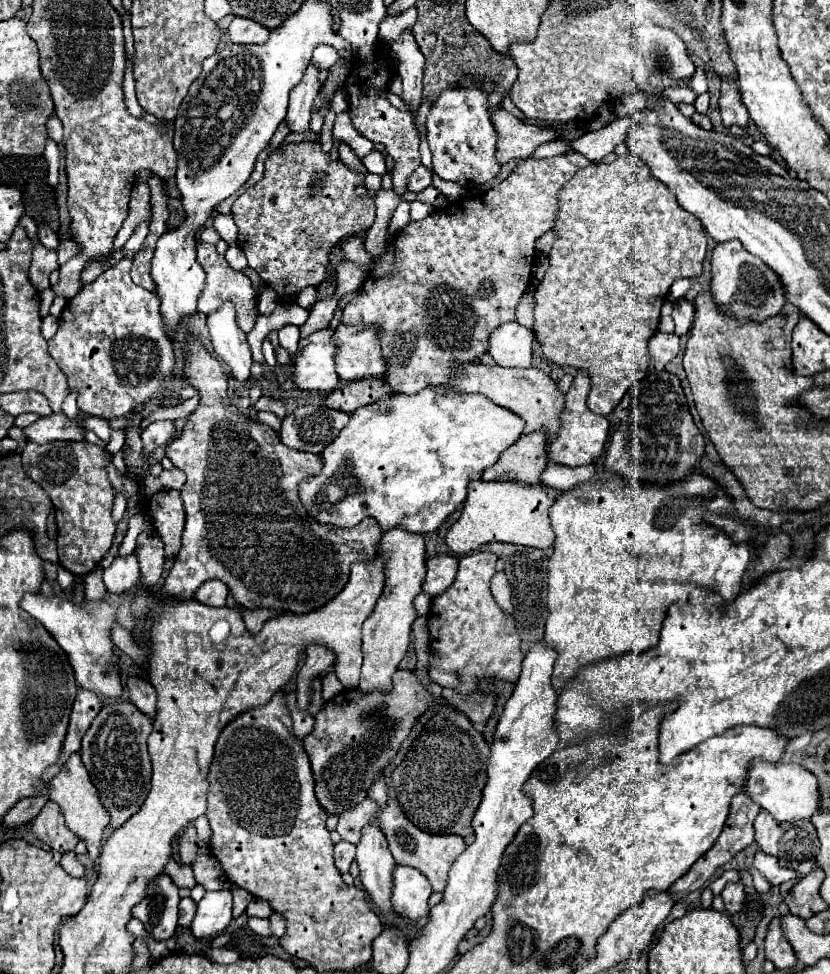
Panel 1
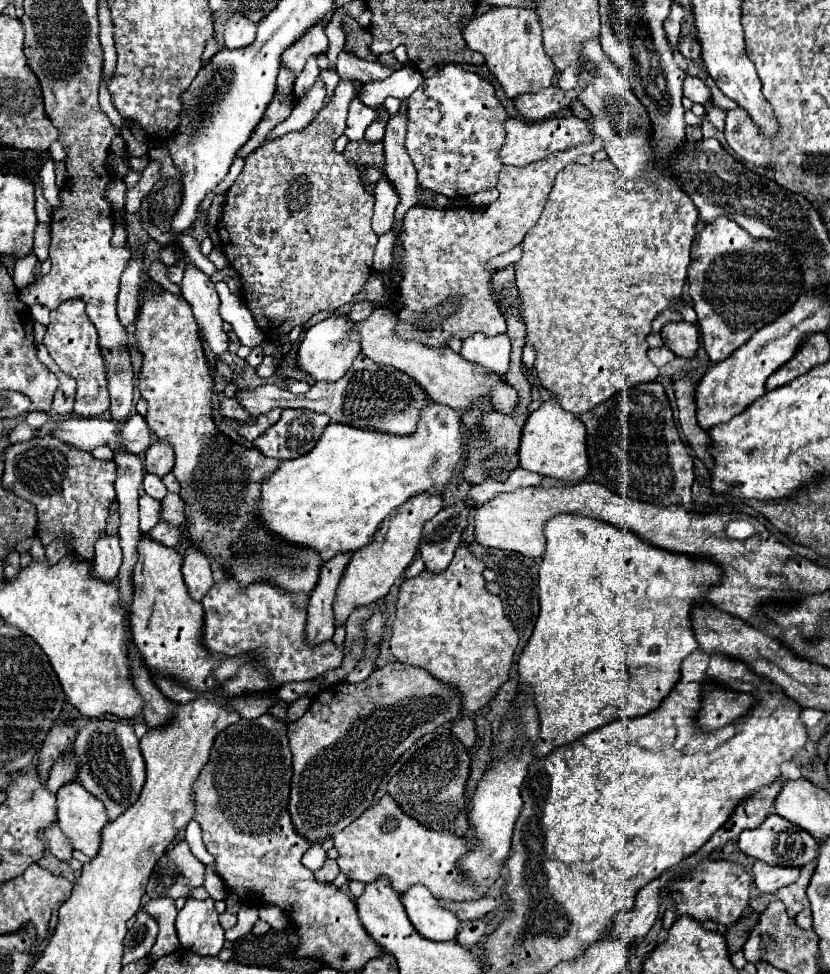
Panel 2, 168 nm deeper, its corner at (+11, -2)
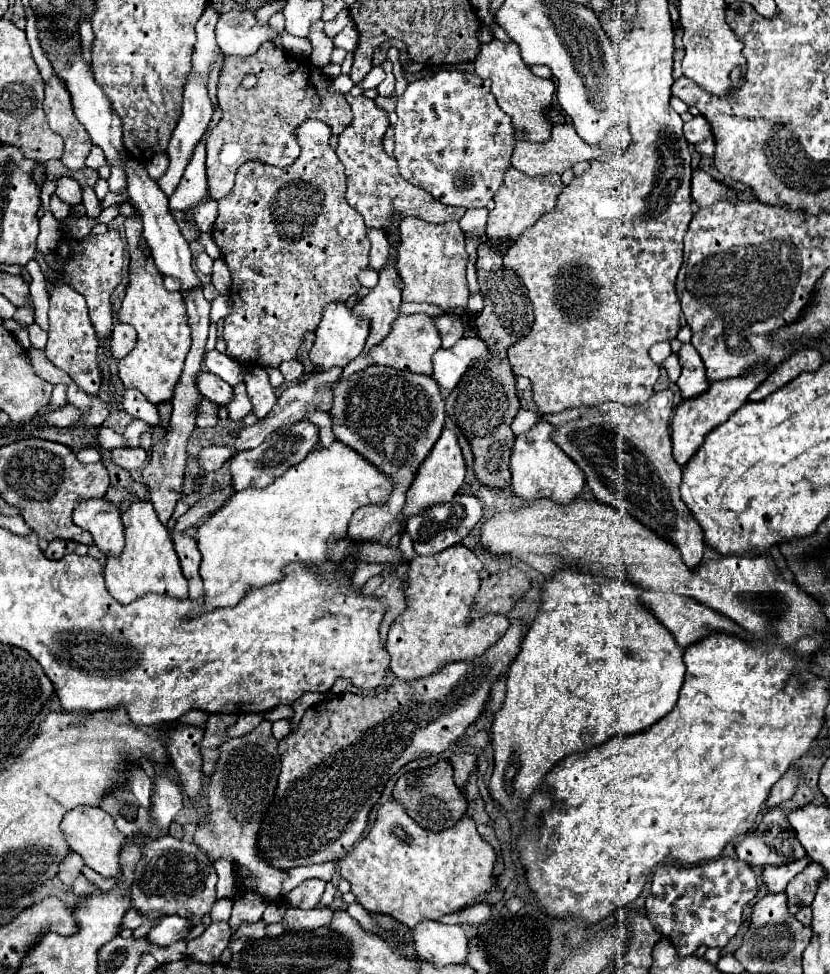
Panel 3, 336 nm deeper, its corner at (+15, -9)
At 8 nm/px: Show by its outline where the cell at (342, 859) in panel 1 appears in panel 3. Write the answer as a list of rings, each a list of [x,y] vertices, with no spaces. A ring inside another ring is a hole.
[[[307,879],[293,891],[285,895],[285,903],[289,907],[299,907],[299,909],[313,909],[319,905],[319,899],[325,891],[325,881],[323,879]]]

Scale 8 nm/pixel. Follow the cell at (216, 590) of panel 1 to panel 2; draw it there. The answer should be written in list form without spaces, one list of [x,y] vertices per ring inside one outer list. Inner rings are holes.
[[[187,546],[183,552],[183,576],[193,600],[201,600],[213,586],[213,576],[209,568],[209,558],[197,550],[197,546]]]

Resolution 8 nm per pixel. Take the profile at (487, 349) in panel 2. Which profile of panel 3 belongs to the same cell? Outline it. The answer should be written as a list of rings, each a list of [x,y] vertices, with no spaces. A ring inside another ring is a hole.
[[[477,335],[463,337],[451,349],[439,349],[433,355],[433,379],[441,389],[451,391],[471,367],[489,361],[491,349],[483,339],[479,339]]]

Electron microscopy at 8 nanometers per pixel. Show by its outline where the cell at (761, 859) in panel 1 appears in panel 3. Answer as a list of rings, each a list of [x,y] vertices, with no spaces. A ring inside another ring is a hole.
[[[799,859],[797,863],[787,863],[785,867],[765,867],[763,869],[763,883],[767,885],[769,893],[783,893],[789,881],[805,869],[809,859]]]

